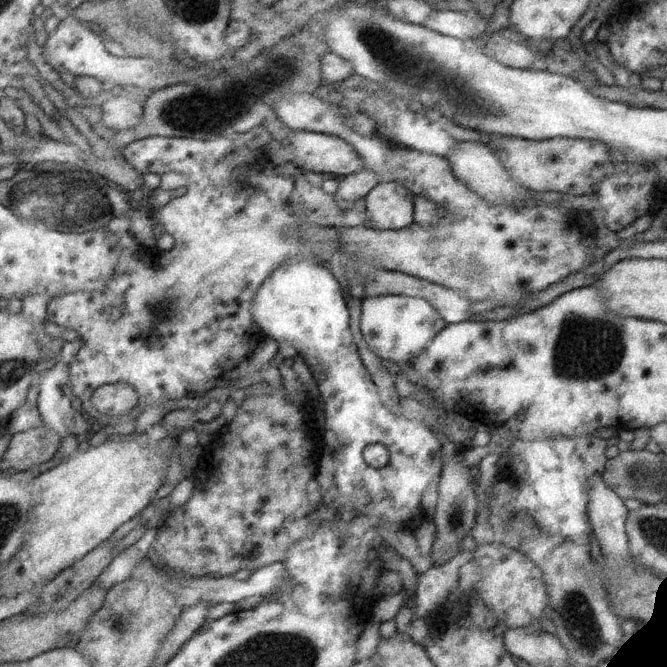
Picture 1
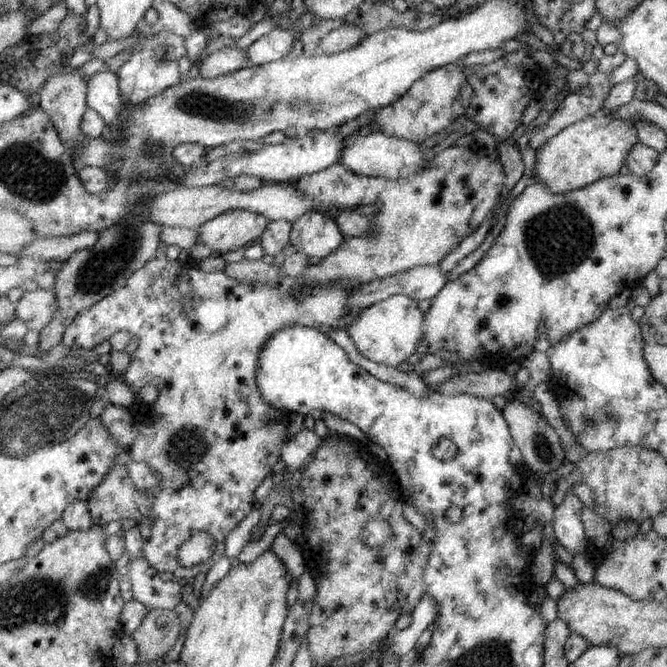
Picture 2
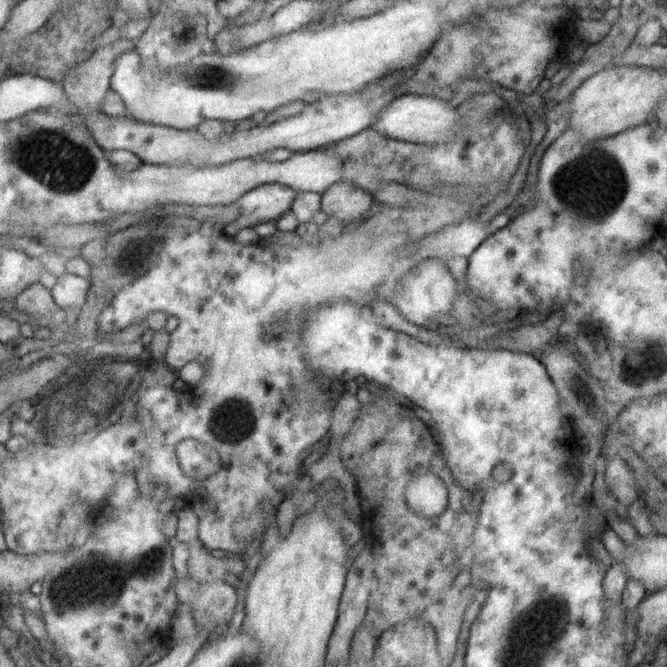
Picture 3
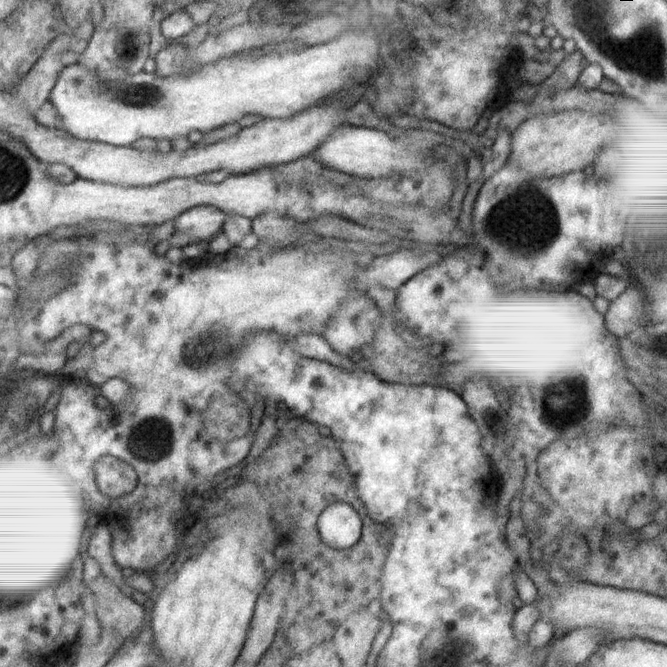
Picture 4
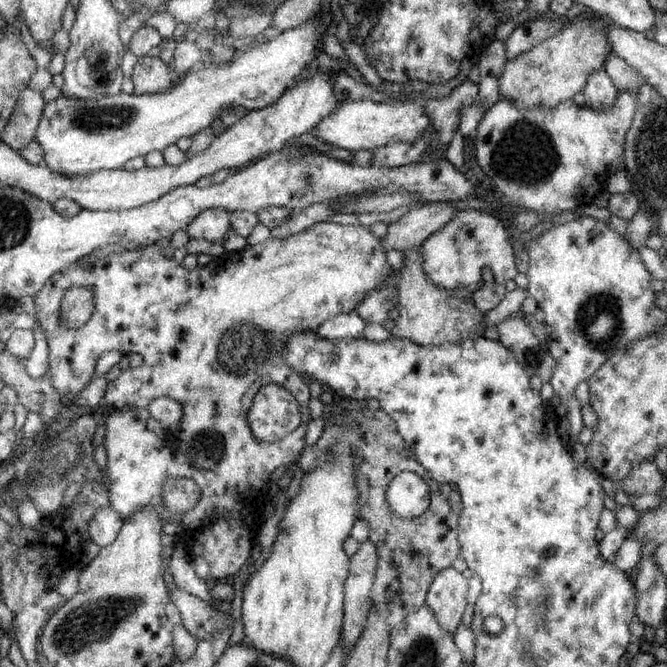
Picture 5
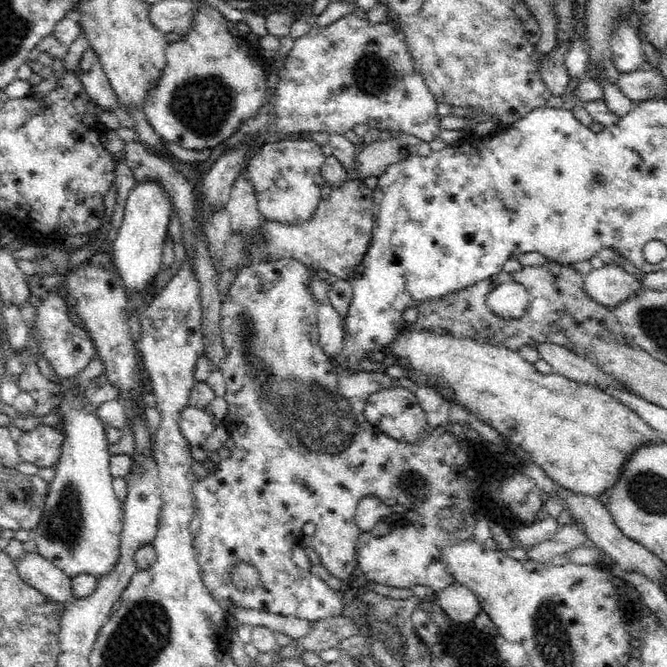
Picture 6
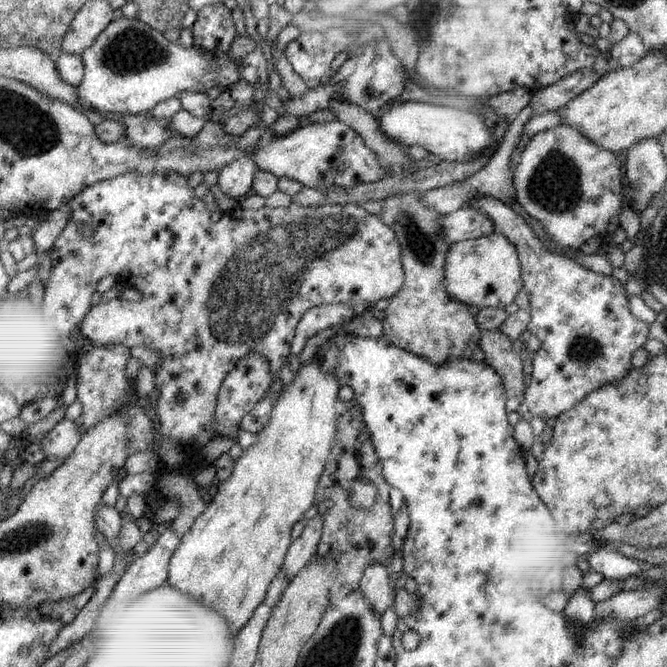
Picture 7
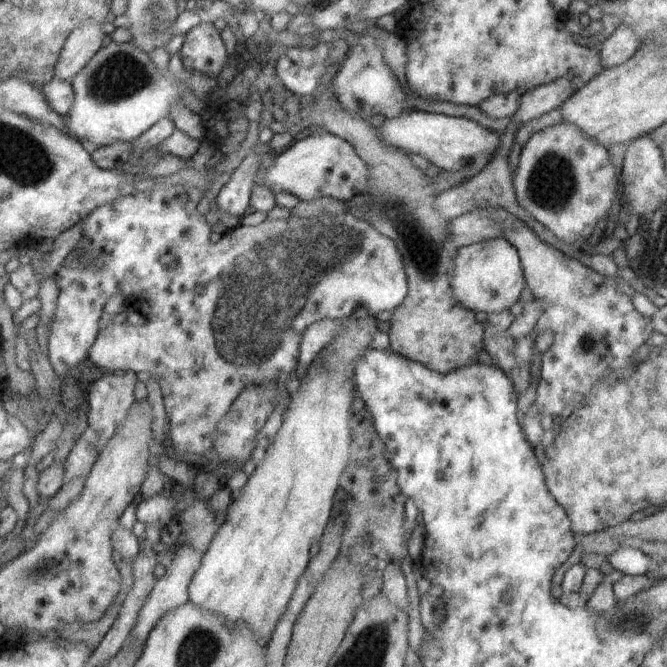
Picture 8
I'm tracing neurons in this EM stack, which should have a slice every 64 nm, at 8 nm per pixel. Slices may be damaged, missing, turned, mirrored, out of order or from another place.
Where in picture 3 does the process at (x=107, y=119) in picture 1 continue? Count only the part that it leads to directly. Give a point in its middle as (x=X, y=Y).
(x=70, y=292)

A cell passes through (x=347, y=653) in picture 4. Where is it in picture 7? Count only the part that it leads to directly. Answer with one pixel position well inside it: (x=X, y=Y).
(x=376, y=586)

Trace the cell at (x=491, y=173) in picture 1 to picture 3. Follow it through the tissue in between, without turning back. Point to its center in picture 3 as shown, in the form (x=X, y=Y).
(x=415, y=118)

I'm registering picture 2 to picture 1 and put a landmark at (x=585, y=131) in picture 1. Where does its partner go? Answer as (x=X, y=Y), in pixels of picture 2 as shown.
(x=433, y=64)

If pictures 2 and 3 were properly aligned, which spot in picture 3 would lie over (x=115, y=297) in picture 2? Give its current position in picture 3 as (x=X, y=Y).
(x=150, y=278)

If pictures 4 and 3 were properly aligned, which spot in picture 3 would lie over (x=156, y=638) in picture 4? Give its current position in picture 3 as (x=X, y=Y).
(x=249, y=618)

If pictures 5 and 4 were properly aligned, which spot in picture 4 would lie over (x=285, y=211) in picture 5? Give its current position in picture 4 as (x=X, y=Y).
(x=278, y=222)

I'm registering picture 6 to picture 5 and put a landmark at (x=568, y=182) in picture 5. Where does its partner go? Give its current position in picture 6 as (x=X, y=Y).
(x=244, y=69)

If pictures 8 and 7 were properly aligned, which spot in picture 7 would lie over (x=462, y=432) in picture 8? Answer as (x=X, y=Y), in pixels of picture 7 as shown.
(x=450, y=425)

